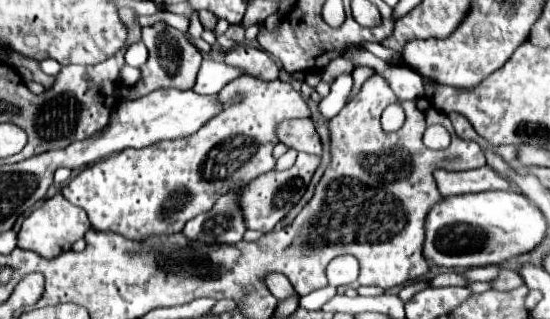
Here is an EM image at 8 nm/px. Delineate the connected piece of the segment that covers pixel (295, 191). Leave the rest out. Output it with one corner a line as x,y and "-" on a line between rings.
299,153
297,161
291,169
269,171
269,173
249,181
247,187
243,187
243,191
241,191
241,209
243,209
247,229
257,229
257,231
269,233
291,211
291,207
303,197
303,193
309,187
311,177
313,177
315,169
319,167
319,163
321,163
321,159
317,155

